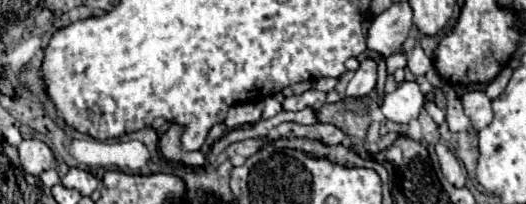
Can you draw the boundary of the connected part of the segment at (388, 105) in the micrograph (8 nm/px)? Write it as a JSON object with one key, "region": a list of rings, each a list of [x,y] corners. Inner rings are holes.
{"region":[[[403,81],[399,83],[395,93],[385,95],[383,101],[383,115],[395,123],[409,123],[411,119],[417,119],[423,109],[423,91],[415,81]]]}

